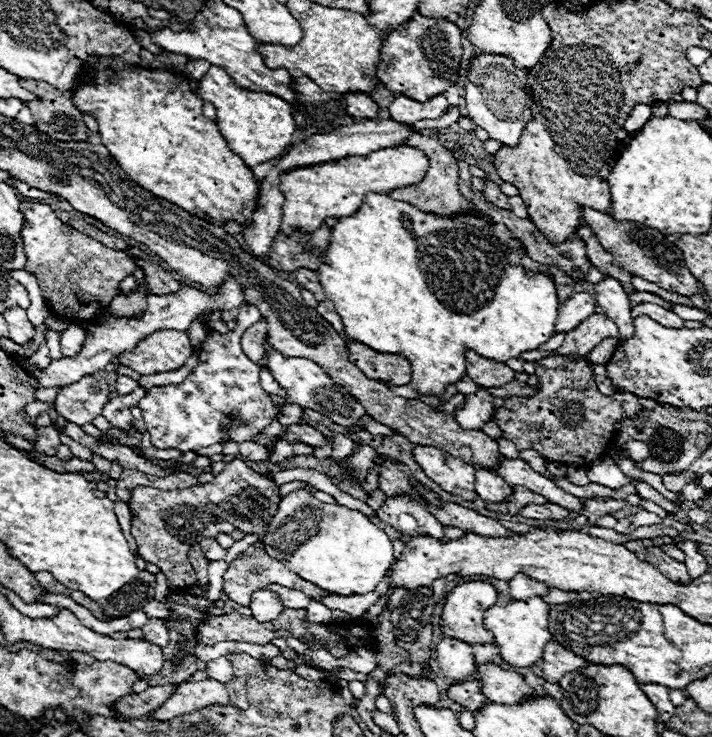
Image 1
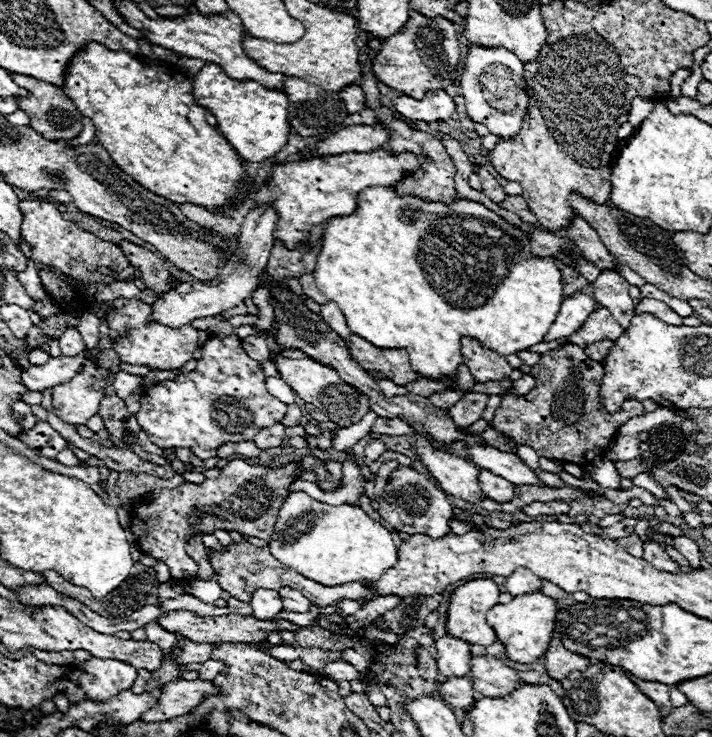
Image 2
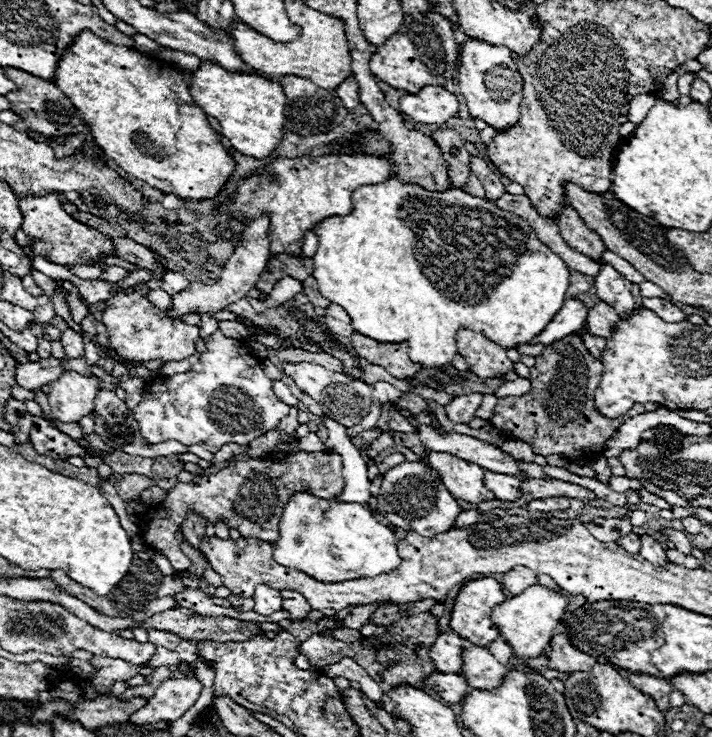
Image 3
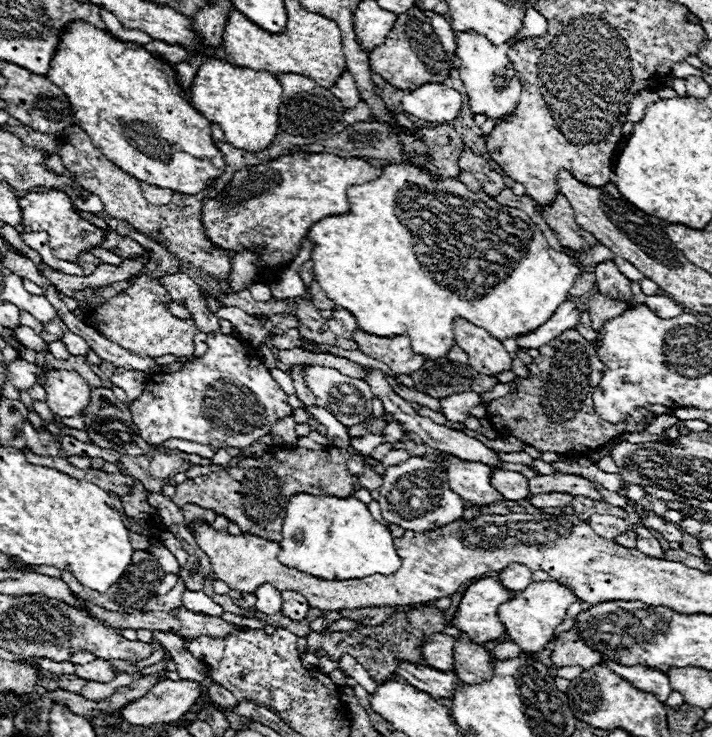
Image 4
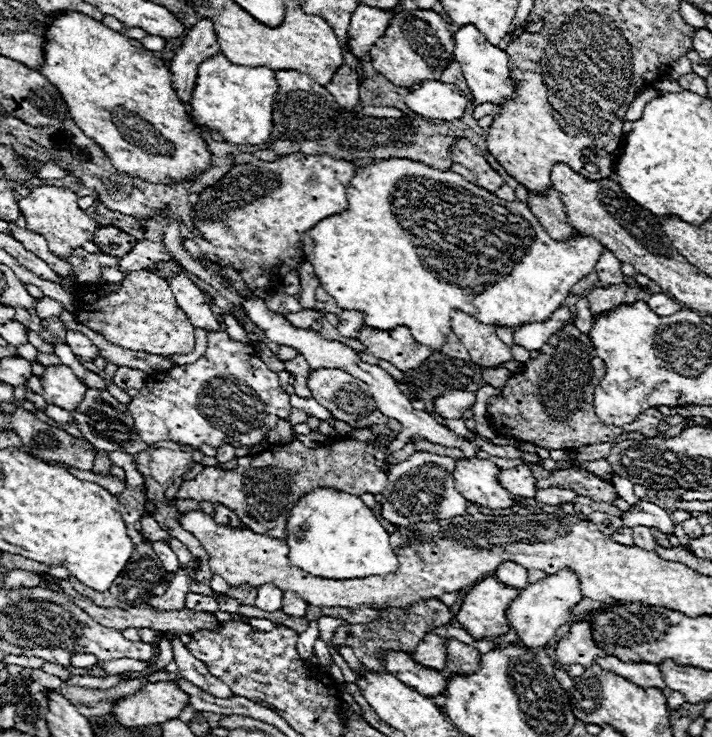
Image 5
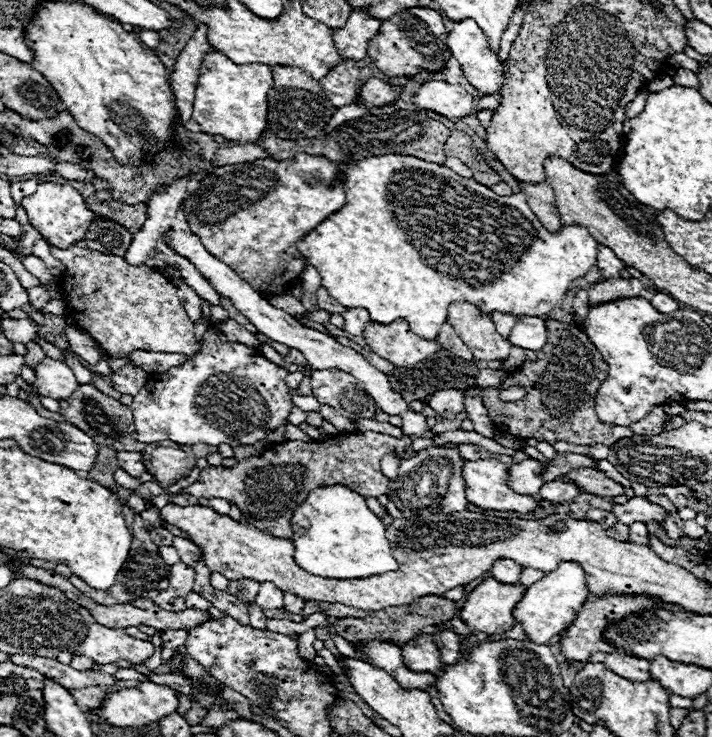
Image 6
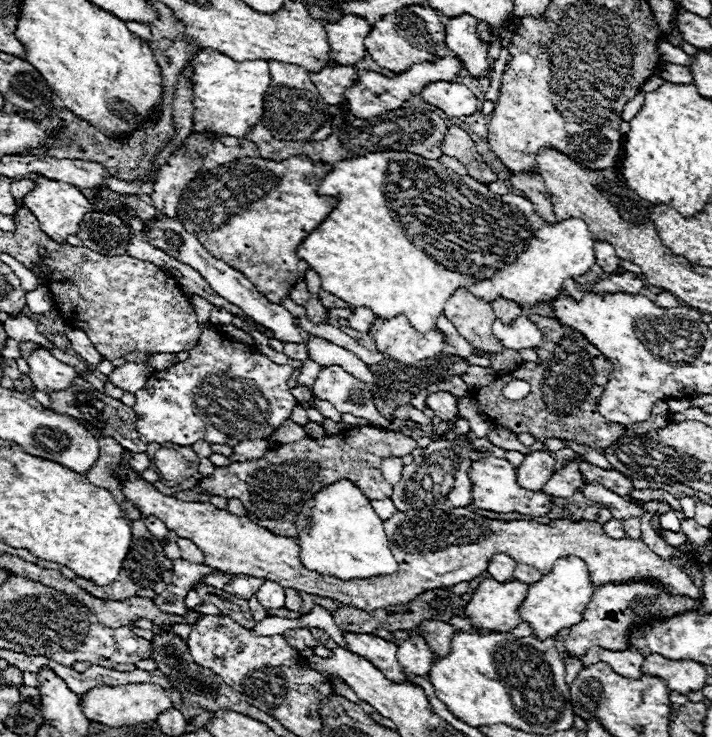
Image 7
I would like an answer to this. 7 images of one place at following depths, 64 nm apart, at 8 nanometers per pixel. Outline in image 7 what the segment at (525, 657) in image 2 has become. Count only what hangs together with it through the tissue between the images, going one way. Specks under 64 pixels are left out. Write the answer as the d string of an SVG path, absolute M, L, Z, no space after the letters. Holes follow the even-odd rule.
M560 558L542 580L530 584L530 590L520 606L520 618L534 630L536 638L552 638L562 628L570 628L582 620L582 612L594 594L590 572L580 558Z

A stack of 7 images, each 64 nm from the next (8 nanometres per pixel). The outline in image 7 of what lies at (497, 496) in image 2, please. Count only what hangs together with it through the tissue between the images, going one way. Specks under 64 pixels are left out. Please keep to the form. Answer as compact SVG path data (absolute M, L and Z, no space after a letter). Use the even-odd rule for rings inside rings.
M534 452L524 458L518 470L518 484L524 490L542 490L542 486L552 476L554 468L554 452Z

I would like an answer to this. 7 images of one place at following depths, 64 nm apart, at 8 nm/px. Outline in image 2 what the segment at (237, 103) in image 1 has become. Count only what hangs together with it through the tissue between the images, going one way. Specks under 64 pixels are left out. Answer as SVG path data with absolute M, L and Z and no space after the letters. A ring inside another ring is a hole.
M206 64L192 80L192 90L196 102L208 110L218 120L218 130L238 152L242 160L264 162L266 158L276 156L282 146L288 142L290 124L288 124L288 98L278 90L268 90L258 82L238 82L232 80L220 66Z

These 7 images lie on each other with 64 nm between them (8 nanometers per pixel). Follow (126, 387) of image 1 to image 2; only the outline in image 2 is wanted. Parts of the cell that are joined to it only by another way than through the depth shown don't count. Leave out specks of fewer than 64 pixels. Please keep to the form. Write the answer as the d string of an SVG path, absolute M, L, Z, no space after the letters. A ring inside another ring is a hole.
M119 371L115 374L113 383L116 395L125 399L137 389L141 380L142 376L134 376L123 371Z

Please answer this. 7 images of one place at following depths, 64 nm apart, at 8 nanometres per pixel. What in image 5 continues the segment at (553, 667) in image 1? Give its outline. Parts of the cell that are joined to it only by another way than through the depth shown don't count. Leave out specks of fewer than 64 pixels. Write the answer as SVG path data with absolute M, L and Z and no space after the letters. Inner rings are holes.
M586 614L574 616L574 622L570 624L570 630L566 636L556 644L556 662L560 666L570 664L582 664L584 668L590 668L596 658L606 656L604 650L600 650L592 642L590 624L586 620Z

